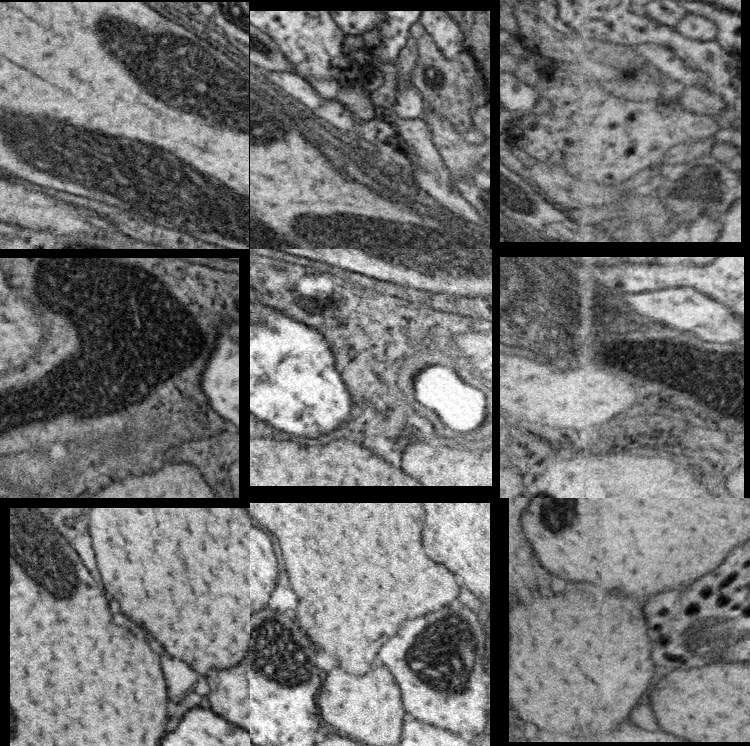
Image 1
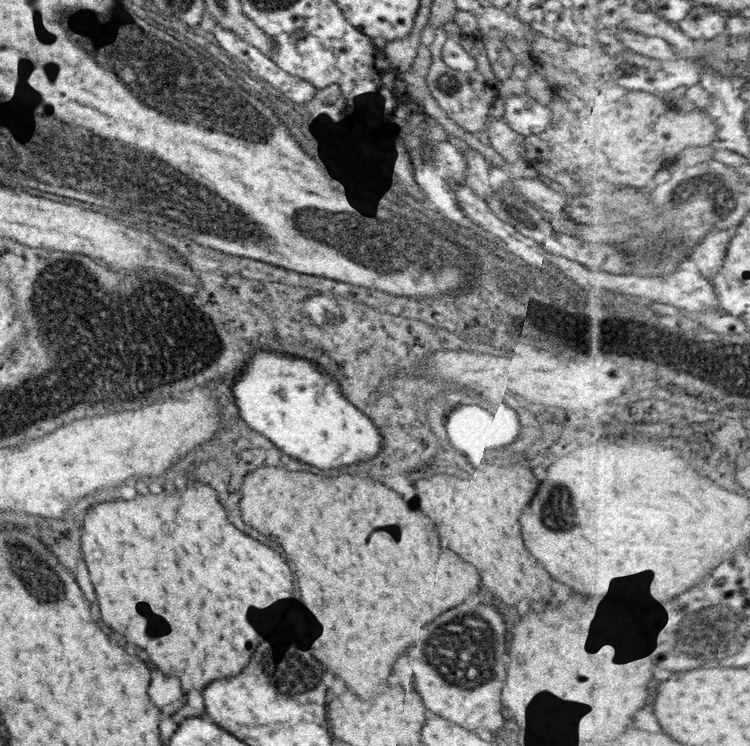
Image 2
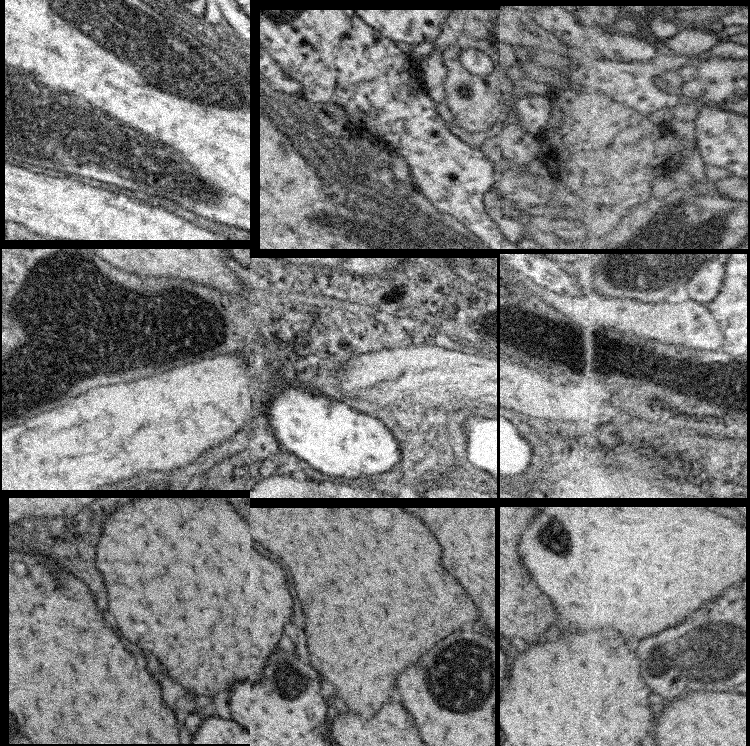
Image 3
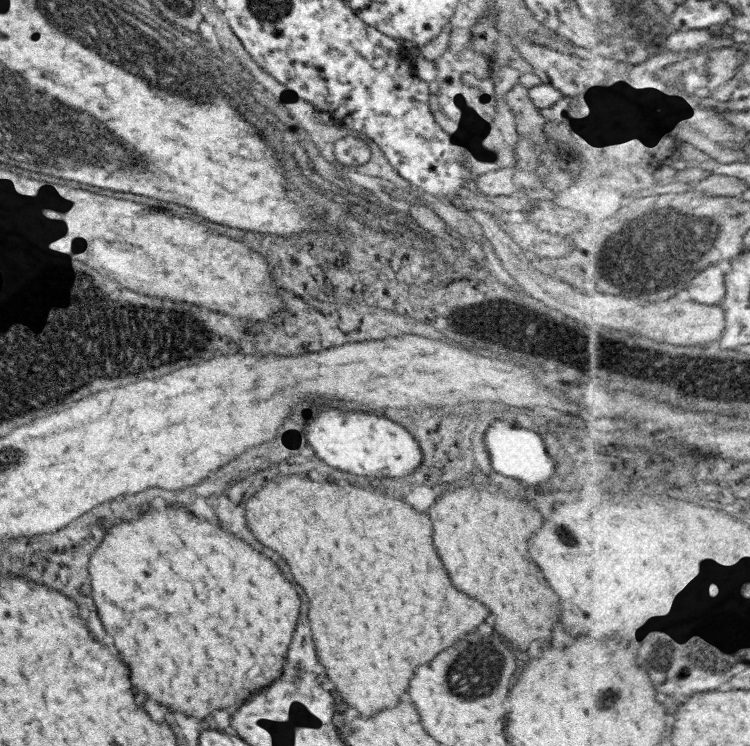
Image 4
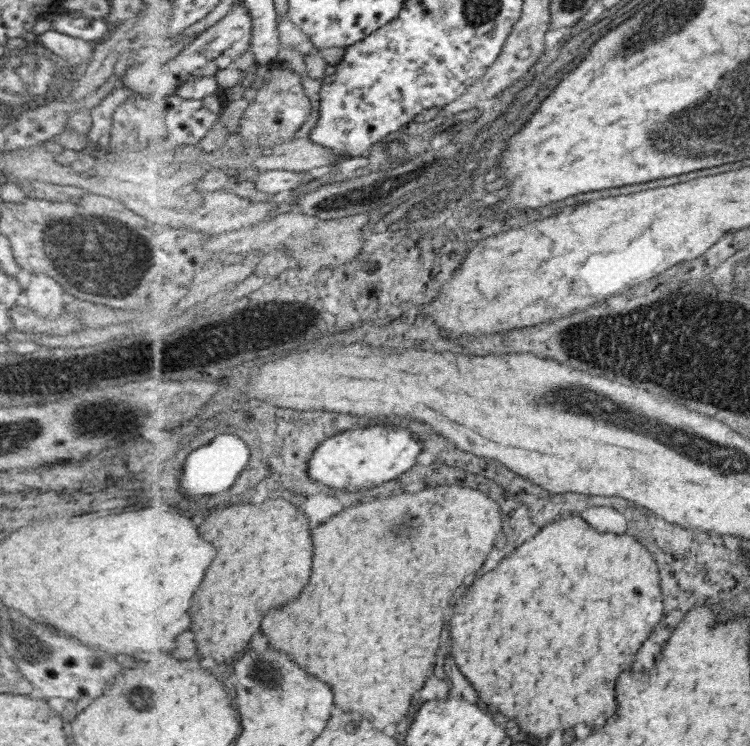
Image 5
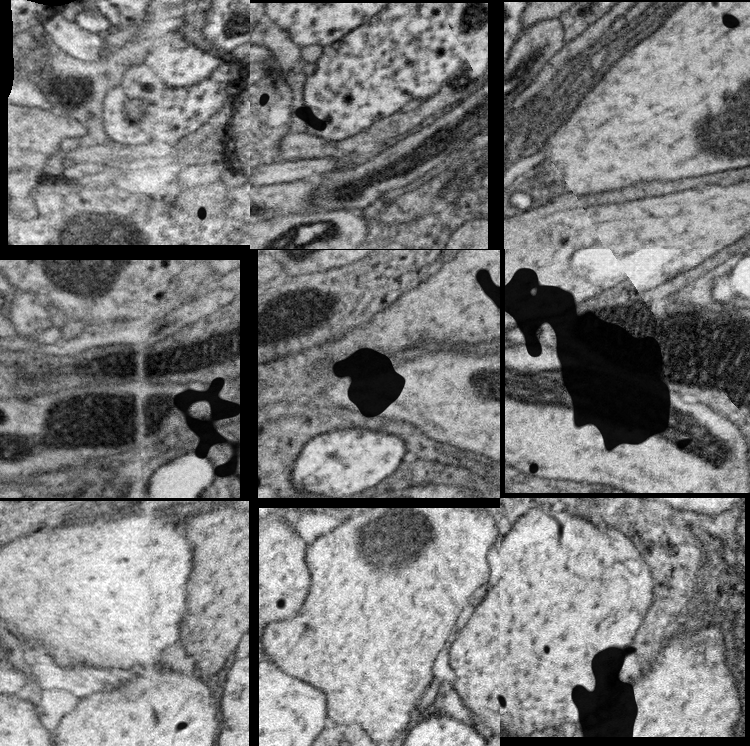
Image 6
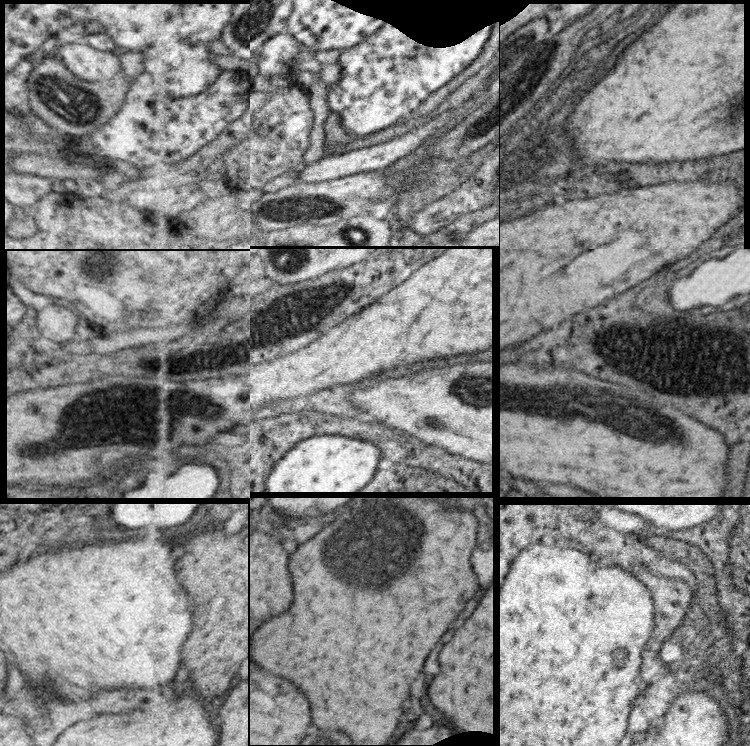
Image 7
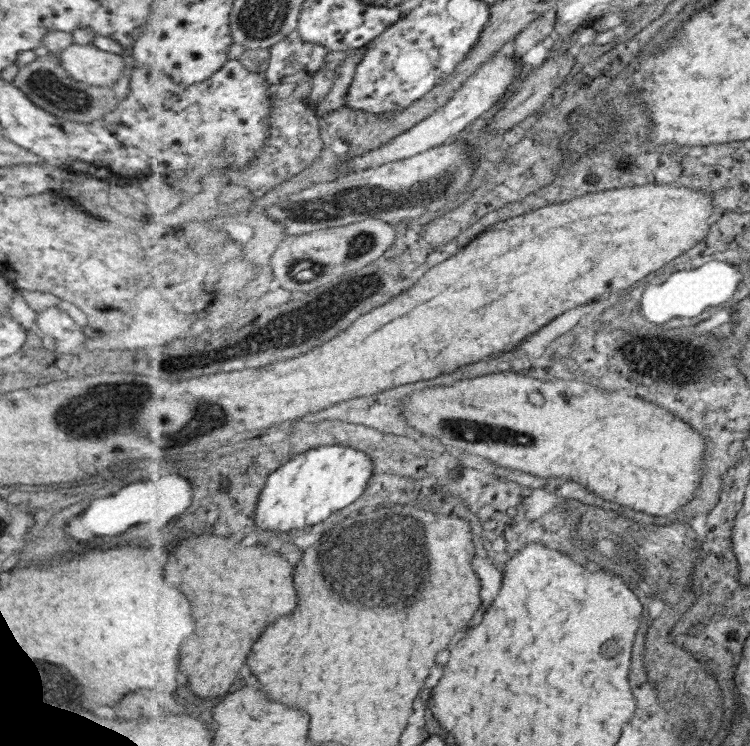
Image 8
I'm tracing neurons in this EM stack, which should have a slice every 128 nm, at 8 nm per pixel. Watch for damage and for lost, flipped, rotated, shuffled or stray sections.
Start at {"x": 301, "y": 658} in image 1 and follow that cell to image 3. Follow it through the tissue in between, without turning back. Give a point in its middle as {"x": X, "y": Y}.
{"x": 282, "y": 723}

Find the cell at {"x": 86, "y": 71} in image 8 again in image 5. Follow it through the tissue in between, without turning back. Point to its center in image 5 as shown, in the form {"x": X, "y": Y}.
{"x": 75, "y": 52}

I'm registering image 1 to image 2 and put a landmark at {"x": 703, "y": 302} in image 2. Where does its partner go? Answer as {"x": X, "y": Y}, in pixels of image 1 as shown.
{"x": 693, "y": 320}

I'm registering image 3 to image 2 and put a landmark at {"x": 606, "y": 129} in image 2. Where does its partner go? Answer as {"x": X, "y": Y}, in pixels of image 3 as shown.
{"x": 601, "y": 145}

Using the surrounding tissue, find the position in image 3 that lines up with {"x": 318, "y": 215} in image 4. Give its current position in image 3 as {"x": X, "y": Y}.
{"x": 328, "y": 225}

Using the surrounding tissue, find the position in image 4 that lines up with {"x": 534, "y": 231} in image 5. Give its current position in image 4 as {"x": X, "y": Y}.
{"x": 215, "y": 231}

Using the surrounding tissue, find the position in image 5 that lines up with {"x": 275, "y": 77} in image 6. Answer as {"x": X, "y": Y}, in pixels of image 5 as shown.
{"x": 294, "y": 83}

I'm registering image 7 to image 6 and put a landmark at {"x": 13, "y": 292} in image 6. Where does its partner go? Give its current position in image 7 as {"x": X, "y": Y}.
{"x": 35, "y": 290}

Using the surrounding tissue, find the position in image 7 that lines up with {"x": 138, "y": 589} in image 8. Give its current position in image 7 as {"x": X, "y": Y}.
{"x": 135, "y": 596}

